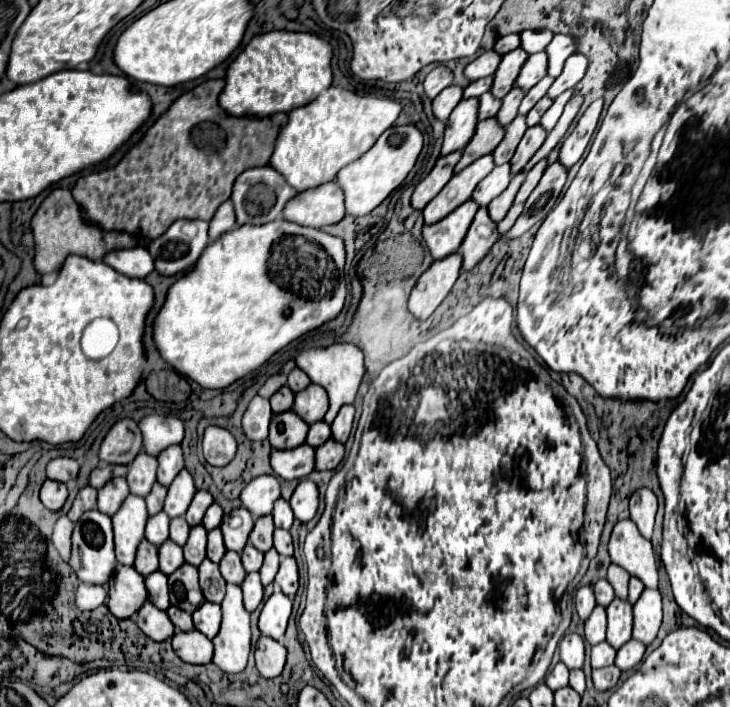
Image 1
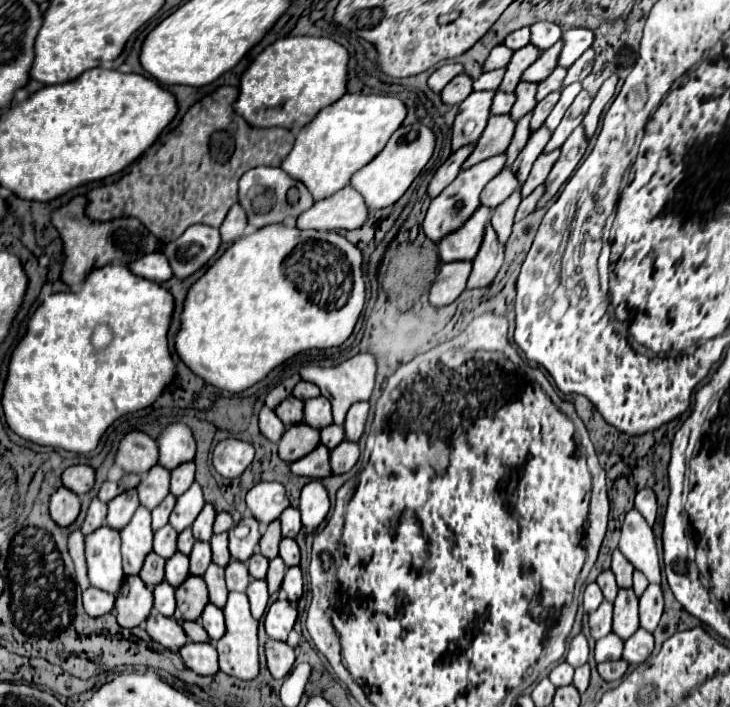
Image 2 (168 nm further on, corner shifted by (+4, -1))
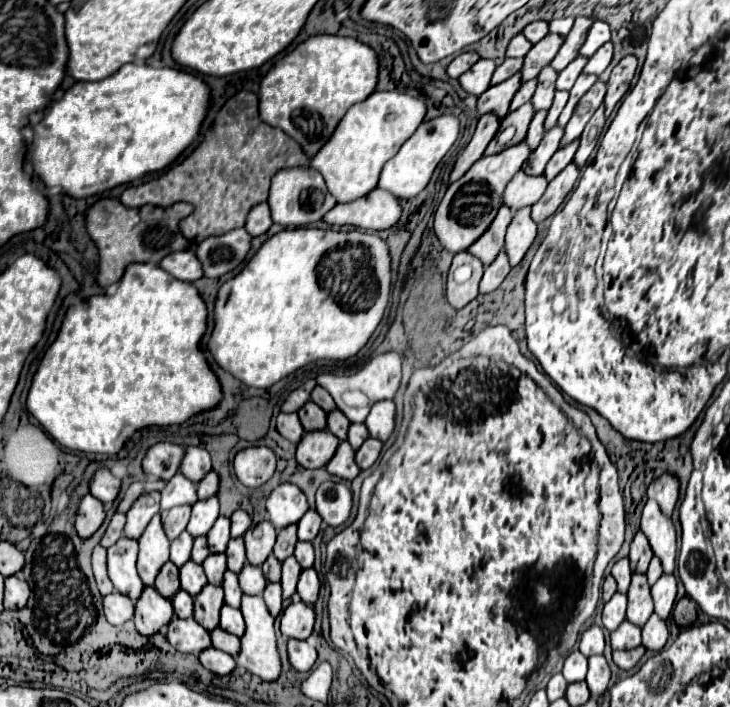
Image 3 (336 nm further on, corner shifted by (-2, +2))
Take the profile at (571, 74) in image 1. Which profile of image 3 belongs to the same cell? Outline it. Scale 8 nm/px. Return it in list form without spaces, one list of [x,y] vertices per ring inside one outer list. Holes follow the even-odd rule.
[[[612,42],[600,46],[596,50],[596,54],[590,56],[590,60],[588,60],[586,68],[584,68],[584,74],[596,74],[596,76],[600,76],[608,68],[610,60],[612,60]]]

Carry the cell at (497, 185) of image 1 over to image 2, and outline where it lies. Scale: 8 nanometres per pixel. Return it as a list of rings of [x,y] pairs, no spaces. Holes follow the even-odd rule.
[[[504,167],[492,181],[488,181],[488,185],[480,195],[480,203],[494,209],[496,205],[500,205],[500,201],[504,201],[516,189],[520,189],[520,183],[516,181],[514,173],[510,173],[510,167]]]

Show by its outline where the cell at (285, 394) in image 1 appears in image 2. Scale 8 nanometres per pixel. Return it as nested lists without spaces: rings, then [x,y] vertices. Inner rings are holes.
[[[290,395],[274,409],[274,413],[280,417],[280,421],[284,425],[294,425],[294,423],[302,421],[302,407],[304,407],[304,403]]]

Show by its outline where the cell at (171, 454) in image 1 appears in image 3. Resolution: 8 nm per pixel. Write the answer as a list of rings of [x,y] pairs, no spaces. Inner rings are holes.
[[[210,472],[200,484],[198,484],[198,496],[200,500],[208,500],[212,496],[218,494],[218,484],[220,484],[220,478],[216,472]]]

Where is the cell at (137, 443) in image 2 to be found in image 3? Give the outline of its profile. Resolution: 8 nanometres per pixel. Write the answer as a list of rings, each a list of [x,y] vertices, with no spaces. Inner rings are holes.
[[[158,442],[156,446],[152,446],[146,452],[146,456],[142,460],[142,468],[148,476],[160,478],[160,480],[170,480],[172,476],[178,474],[182,458],[184,458],[182,446],[170,444],[170,442]]]

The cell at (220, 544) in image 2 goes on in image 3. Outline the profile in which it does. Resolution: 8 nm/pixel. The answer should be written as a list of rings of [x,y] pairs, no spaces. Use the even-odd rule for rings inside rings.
[[[234,538],[230,540],[230,546],[226,550],[226,556],[228,556],[228,570],[238,574],[244,564],[246,564],[246,548],[244,548],[244,540],[242,538]]]

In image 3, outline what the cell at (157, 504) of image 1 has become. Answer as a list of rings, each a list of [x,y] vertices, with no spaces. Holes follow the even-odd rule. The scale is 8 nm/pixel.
[[[178,506],[170,510],[162,510],[162,524],[166,530],[166,536],[170,540],[176,540],[184,530],[190,520],[190,508],[188,506]]]

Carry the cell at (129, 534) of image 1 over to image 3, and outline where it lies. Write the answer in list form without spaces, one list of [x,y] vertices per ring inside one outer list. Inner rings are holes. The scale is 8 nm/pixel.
[[[154,516],[146,534],[138,540],[140,556],[138,556],[138,574],[146,586],[154,586],[154,580],[160,568],[170,560],[170,540],[162,530],[160,516]]]

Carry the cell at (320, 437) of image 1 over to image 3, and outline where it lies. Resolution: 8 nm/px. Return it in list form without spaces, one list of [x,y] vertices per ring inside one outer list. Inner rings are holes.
[[[352,424],[350,430],[348,430],[348,442],[350,442],[350,446],[354,446],[356,450],[362,446],[362,442],[364,442],[368,436],[370,436],[370,432],[368,432],[368,428],[366,428],[364,424]]]

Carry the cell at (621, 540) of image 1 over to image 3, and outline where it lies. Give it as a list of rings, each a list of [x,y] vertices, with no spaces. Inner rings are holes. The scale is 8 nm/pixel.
[[[648,500],[642,512],[642,532],[646,532],[654,556],[662,560],[664,572],[672,574],[676,568],[676,528],[670,516],[664,516],[656,500]]]

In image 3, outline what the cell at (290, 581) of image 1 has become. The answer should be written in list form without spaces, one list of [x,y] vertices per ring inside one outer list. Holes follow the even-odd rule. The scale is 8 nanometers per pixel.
[[[308,568],[308,570],[302,570],[300,574],[300,582],[298,582],[298,594],[300,598],[312,606],[316,600],[318,600],[318,592],[320,592],[320,580],[318,580],[318,574],[314,568]]]

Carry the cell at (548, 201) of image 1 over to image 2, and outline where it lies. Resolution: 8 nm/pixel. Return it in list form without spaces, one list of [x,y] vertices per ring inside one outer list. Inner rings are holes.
[[[580,125],[580,127],[566,139],[566,143],[562,145],[560,157],[558,157],[558,161],[554,163],[554,167],[552,167],[548,179],[544,181],[546,191],[544,191],[542,199],[538,201],[536,209],[542,209],[542,207],[560,191],[560,187],[566,183],[566,179],[572,175],[572,171],[576,169],[578,161],[582,159],[584,151],[586,151],[586,145],[588,145],[588,139],[584,137],[584,129],[582,129],[582,125]]]

